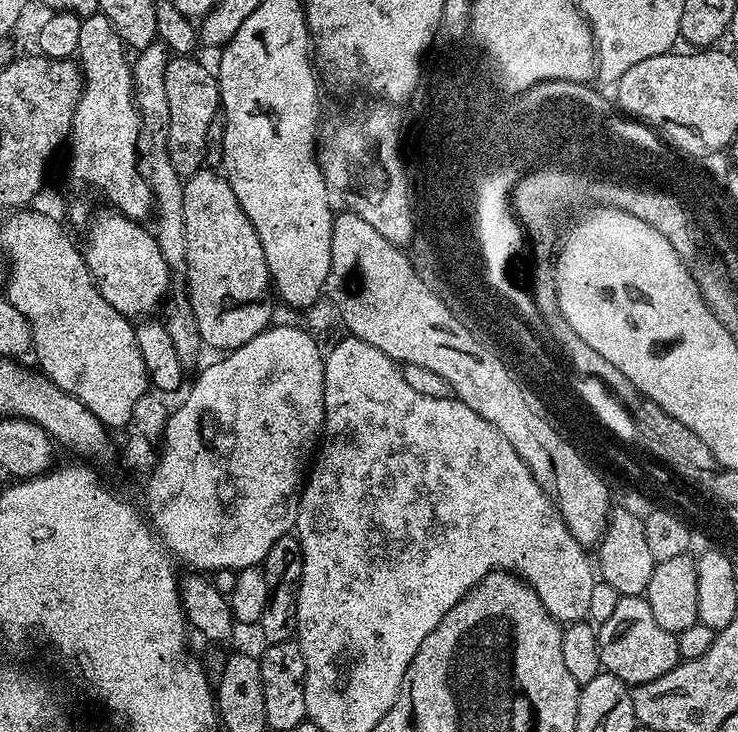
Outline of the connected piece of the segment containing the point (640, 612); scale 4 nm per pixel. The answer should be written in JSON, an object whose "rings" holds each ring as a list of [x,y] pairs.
{"rings":[[[621,596],[618,606],[611,612],[610,618],[606,618],[606,622],[602,622],[598,626],[596,637],[598,638],[601,669],[614,674],[629,686],[654,682],[658,678],[662,678],[662,674],[674,670],[674,666],[681,661],[676,636],[662,630],[662,626],[658,626],[658,622],[654,622],[654,614],[644,596]]]}

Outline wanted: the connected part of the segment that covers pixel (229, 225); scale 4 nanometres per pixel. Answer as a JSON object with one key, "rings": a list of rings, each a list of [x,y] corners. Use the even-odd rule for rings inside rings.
{"rings":[[[201,170],[193,176],[184,180],[184,197],[182,198],[182,218],[186,222],[186,258],[184,259],[184,268],[188,272],[188,289],[186,295],[188,301],[192,303],[192,313],[198,322],[198,334],[201,341],[205,345],[208,344],[212,348],[221,348],[221,353],[227,354],[235,350],[238,346],[242,346],[246,342],[250,342],[250,338],[254,338],[258,333],[269,327],[274,320],[274,312],[272,316],[272,300],[273,286],[268,275],[268,267],[266,266],[266,254],[262,250],[262,242],[258,238],[258,234],[254,230],[254,226],[250,222],[250,218],[246,218],[246,210],[242,210],[242,206],[238,202],[238,198],[234,194],[234,190],[230,186],[228,177],[216,170]]]}

